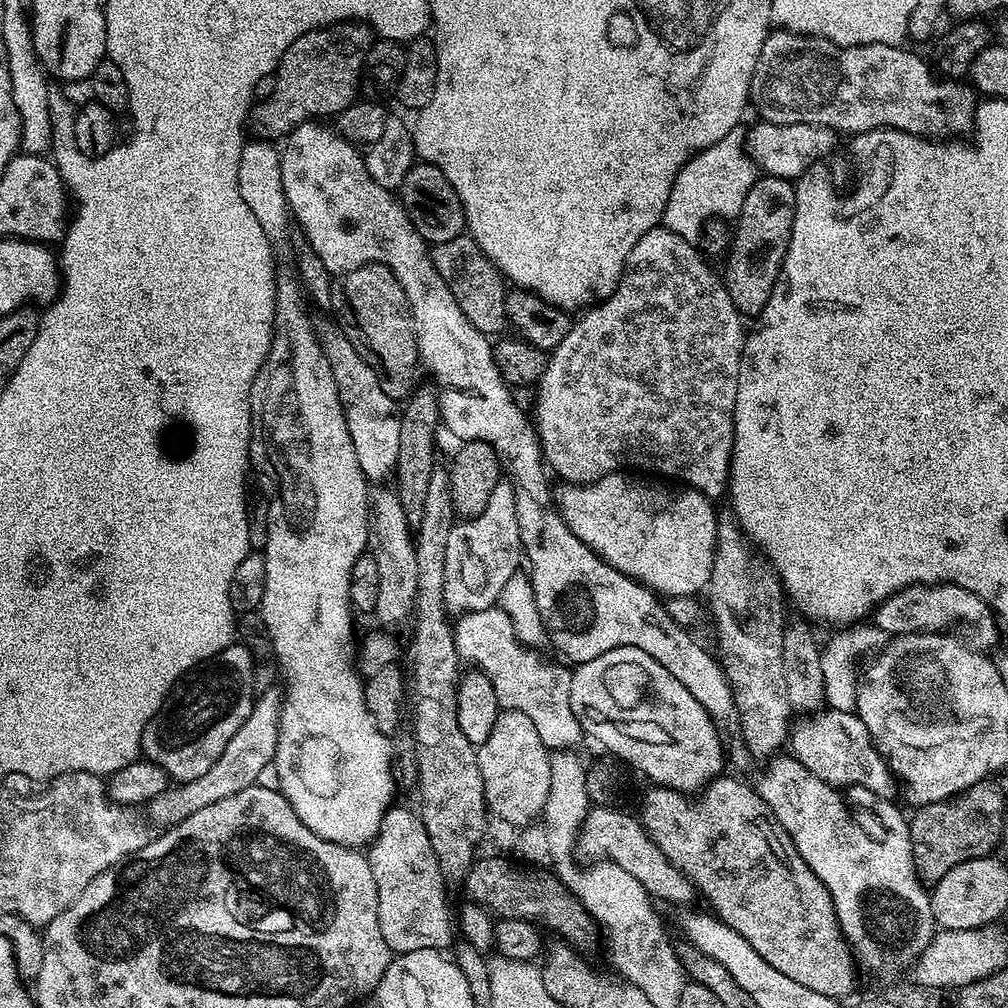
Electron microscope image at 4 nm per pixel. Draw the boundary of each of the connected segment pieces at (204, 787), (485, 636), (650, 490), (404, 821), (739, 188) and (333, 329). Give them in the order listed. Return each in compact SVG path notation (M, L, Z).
M279 687L266 690L257 695L250 718L238 726L238 734L226 742L226 750L222 750L222 758L202 774L202 778L194 778L185 784L177 783L169 787L158 798L154 798L147 805L146 812L152 815L153 820L160 826L171 826L179 820L184 820L194 810L202 810L202 806L210 806L214 802L222 802L222 798L230 798L230 794L238 794L238 790L246 790L250 785L261 779L264 771L269 771L270 765L276 758L278 746L278 730L280 729L280 706L282 692Z
M500 607L487 608L486 610L478 610L477 612L466 612L463 613L459 617L460 621L455 621L454 624L454 635L456 638L456 649L458 650L458 654L460 655L461 661L465 665L472 666L478 669L482 674L486 674L486 678L490 680L490 686L494 686L494 694L498 698L498 702L500 703L501 709L510 711L510 712L521 712L522 714L526 714L526 718L530 718L530 722L534 722L534 730L538 730L538 738L542 738L542 742L546 745L550 750L572 750L576 747L575 744L582 740L582 733L580 730L580 723L578 722L578 718L574 718L574 714L570 710L570 682L572 681L571 671L566 667L563 663L555 664L552 660L543 660L542 657L539 656L537 649L535 647L523 644L519 640L519 638L514 634L514 630L512 629L512 623L510 622L510 618L508 615L500 609Z
M623 471L612 472L593 484L561 483L560 493L558 490L554 496L554 504L564 519L564 525L611 568L617 568L631 580L637 580L663 597L695 597L703 593L712 577L716 557L718 508L712 505L715 503L697 488L684 486L679 489L681 492L675 492L667 488L672 487L667 483L651 484L648 480L624 475Z
M393 806L384 815L378 834L367 845L366 855L370 862L370 874L374 874L374 886L378 890L378 926L382 926L382 938L394 954L413 952L418 948L447 949L454 932L454 912L448 909L448 896L444 893L446 877L440 869L434 846L430 846L430 834L415 811Z
M740 125L730 130L725 138L714 146L697 152L684 164L675 176L663 211L663 227L695 243L703 235L708 223L722 218L735 219L740 215L742 203L750 192L753 182L758 179L758 170L747 154L747 129Z
M335 323L319 325L318 335L320 337L320 349L324 352L326 362L330 364L330 374L334 378L334 386L338 386L338 398L342 402L342 410L344 411L344 417L346 418L346 430L350 430L350 442L354 442L354 454L358 457L358 466L362 466L362 474L365 481L368 482L384 482L384 480L393 475L396 470L396 463L398 462L398 430L400 429L400 417L401 413L398 411L397 401L390 398L390 394L386 394L386 390L382 390L382 386L378 386L378 378L376 377L376 371L374 371L367 362L358 354L358 350L344 337L344 333L340 331L339 327Z

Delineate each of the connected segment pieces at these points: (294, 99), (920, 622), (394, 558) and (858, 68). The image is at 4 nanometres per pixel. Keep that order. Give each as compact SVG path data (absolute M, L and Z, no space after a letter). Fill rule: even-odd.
M359 22L330 24L326 28L316 28L302 34L302 38L295 40L286 54L282 54L275 73L274 90L251 109L251 131L253 128L257 137L276 142L287 137L299 124L324 118L320 116L336 118L357 103L362 92L366 54L373 43L372 29Z
M929 584L898 590L890 598L878 605L874 613L875 627L887 632L889 637L901 636L907 632L948 632L955 624L969 624L976 628L980 640L988 644L992 640L992 620L994 613L988 603L978 594L957 584Z
M376 486L370 492L370 519L368 522L368 548L374 562L378 562L378 606L374 613L384 624L400 624L413 615L416 607L416 591L418 590L418 562L413 533L406 514L402 510L402 502L395 491L388 486Z
M783 30L769 31L764 39L762 50L758 54L758 62L754 66L752 75L752 95L750 97L751 107L756 107L756 112L761 121L770 124L813 124L830 128L837 134L859 134L872 131L875 128L897 128L899 131L909 132L911 135L922 136L925 138L956 138L959 132L964 132L973 127L976 118L976 106L978 96L971 87L966 86L960 89L955 79L941 78L933 69L928 69L928 64L920 56L915 56L912 52L907 52L907 47L894 44L859 44L858 46L838 46L829 40L823 40L817 36L800 36L797 32L785 32Z

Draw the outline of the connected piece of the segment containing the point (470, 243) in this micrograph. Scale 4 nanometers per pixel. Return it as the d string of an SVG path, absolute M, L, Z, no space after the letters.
M461 234L450 242L442 242L431 249L432 261L442 274L446 286L454 294L462 314L470 318L470 322L480 332L493 334L506 328L508 315L506 314L506 281L503 274L495 268L482 254L482 250L467 234Z

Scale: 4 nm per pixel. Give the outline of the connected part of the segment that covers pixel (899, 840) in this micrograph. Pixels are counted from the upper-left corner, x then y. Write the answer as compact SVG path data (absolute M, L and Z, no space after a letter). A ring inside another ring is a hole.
M780 754L772 762L768 773L760 781L755 781L756 791L764 799L766 806L770 806L780 825L792 835L794 846L802 849L806 866L810 866L822 886L826 886L834 902L834 910L837 912L840 904L864 904L864 932L847 932L844 935L855 959L861 965L864 963L876 976L896 976L903 968L911 969L926 950L926 946L930 946L938 929L932 913L929 889L916 875L906 816L894 806L896 804L893 801L877 799L868 789L859 787L855 793L857 800L864 806L876 804L874 810L880 822L874 826L863 824L862 821L856 820L855 814L848 809L847 802L840 797L841 793L826 782L820 781L802 762L796 760L795 756Z

